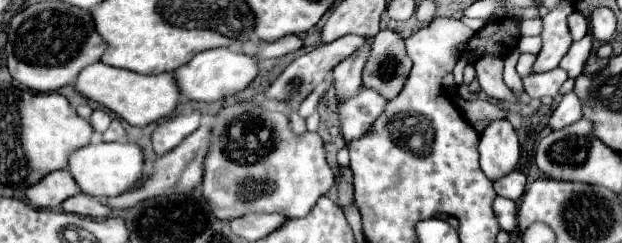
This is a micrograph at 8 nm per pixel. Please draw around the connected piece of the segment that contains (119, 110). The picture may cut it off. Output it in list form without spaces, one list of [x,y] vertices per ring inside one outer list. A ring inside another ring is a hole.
[[[102,62],[86,66],[78,74],[74,88],[88,100],[106,106],[108,110],[112,110],[114,114],[118,114],[132,126],[146,126],[146,124],[152,124],[152,122],[158,122],[158,120],[170,116],[170,112],[174,110],[174,106],[178,104],[178,98],[180,98],[178,86],[170,72],[156,74],[156,76],[144,76],[144,74],[136,74],[136,72],[130,72],[124,68],[106,66]]]

